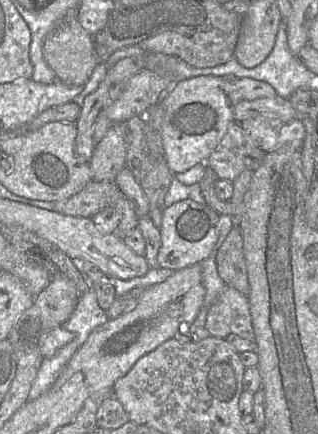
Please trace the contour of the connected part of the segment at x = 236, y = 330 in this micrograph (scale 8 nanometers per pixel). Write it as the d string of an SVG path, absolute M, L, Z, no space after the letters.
M226 286L208 308L204 326L210 335L225 339L230 334L255 341L248 297Z

